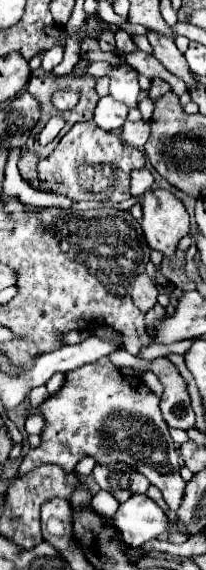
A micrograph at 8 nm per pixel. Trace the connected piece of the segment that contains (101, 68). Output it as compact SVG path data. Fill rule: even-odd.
M99 61L99 62L93 62L90 64L90 66L85 70L85 72L78 71L76 72L74 69L71 71L72 76L76 76L78 78L83 78L87 75L93 76L96 80L98 80L101 77L104 77L113 69L113 65L108 64L108 62L105 61Z

